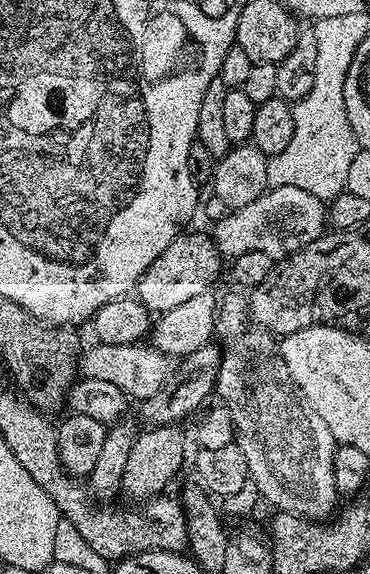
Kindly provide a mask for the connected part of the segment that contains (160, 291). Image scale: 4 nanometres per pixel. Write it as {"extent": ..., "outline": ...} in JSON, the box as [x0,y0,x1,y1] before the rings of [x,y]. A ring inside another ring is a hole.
{"extent":[135,234,222,312],"outline":[[[177,234],[175,240],[160,253],[158,260],[146,268],[146,272],[136,283],[135,297],[140,299],[141,306],[149,312],[163,312],[193,299],[199,293],[210,290],[211,282],[215,280],[220,270],[222,259],[216,251],[211,237],[204,234]]]}

